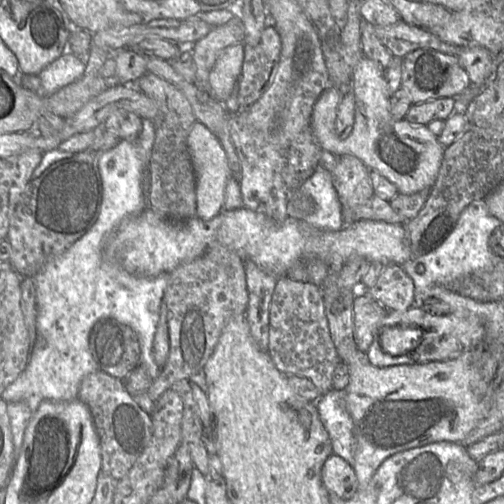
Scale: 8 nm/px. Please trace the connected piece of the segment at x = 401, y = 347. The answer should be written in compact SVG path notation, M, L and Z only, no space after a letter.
M395 325L379 331L382 349L399 356L417 348L422 340L422 330L414 326Z

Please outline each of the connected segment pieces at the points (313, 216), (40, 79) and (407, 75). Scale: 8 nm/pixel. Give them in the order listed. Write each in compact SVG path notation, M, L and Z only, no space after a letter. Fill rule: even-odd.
M318 166L313 175L299 187L303 193L313 198L315 210L306 214L298 210L289 198L289 217L303 220L309 226L325 231L338 231L345 226L342 203L334 185L331 171Z
M67 50L46 66L38 76L20 74L19 81L25 88L49 96L82 77L85 69L85 63Z
M416 49L403 57L402 85L412 104L445 97L458 97L471 86L471 80L457 55L445 54L434 49Z

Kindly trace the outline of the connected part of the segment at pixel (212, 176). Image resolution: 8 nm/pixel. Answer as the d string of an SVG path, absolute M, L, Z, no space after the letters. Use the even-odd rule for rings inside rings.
M196 121L192 125L187 146L196 176L196 214L202 220L210 220L223 211L225 190L232 171L218 138L202 123Z

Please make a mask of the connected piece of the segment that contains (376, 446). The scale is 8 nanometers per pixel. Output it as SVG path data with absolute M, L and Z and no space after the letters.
M341 345L340 359L344 361L349 367L349 383L344 389L346 409L349 412L353 421L353 456L354 456L354 470L358 478L358 489L367 487L370 480L374 476L379 466L390 456L412 448L425 446L435 442L462 442L468 436L468 434L475 428L475 426L486 417L492 406L492 398L495 391L495 384L493 379L486 379L486 377L480 372L480 370L473 366L472 358L477 356L478 351L472 351L464 354L458 358L448 361L432 361L421 364L410 365L397 365L390 367L376 367L372 365L366 353L361 351L357 345Z

